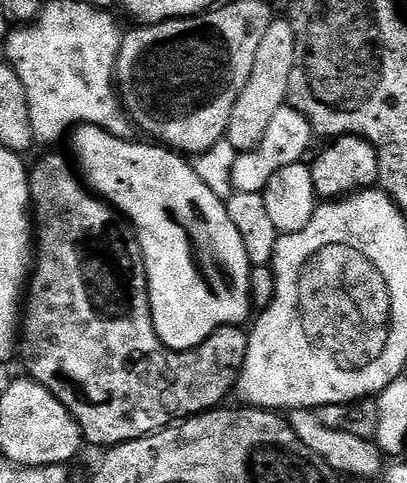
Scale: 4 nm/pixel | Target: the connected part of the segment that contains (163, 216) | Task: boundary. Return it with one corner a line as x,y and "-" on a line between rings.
77,125
70,134
69,142
75,148
74,160
86,188
135,226
147,268
151,318
161,343
166,349
176,351
195,349
209,339
213,331
226,325
242,326
243,320
252,316
253,266
249,255
245,255
245,243
241,243
237,227
233,227
233,219
229,219
224,198
213,195
213,191
205,187
194,164
170,147
159,143
142,145
139,141
126,141
125,138
97,125

